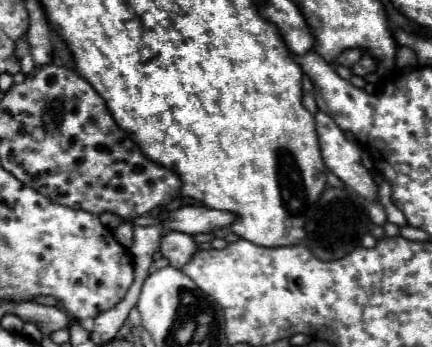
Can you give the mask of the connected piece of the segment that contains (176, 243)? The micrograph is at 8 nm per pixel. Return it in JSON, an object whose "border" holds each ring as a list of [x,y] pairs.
{"border":[[[172,230],[172,232],[168,232],[168,234],[162,238],[160,252],[170,260],[170,266],[182,268],[182,266],[186,266],[186,264],[192,260],[192,256],[198,252],[198,244],[196,244],[194,236]]]}

